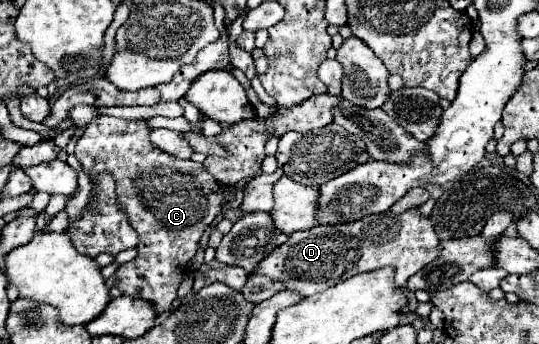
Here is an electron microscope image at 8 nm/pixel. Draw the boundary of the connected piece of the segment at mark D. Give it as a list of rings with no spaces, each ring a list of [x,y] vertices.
[[[417,209],[405,211],[401,215],[387,211],[353,223],[319,225],[307,231],[291,233],[283,245],[275,247],[263,261],[259,261],[253,273],[281,281],[285,291],[293,291],[303,297],[325,291],[327,287],[357,273],[367,273],[381,267],[393,267],[395,287],[405,287],[411,275],[429,265],[439,255],[437,247],[439,239],[431,221],[421,217]]]

